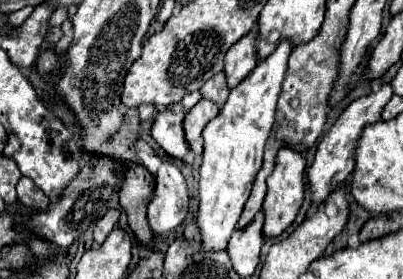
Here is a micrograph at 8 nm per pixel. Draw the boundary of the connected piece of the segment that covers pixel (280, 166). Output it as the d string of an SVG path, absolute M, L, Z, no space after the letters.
M281 147L277 153L277 165L271 177L267 179L267 197L263 203L265 211L265 225L263 225L263 235L265 237L277 237L281 235L297 217L299 207L303 205L305 199L305 157L303 153L291 149L291 147Z

